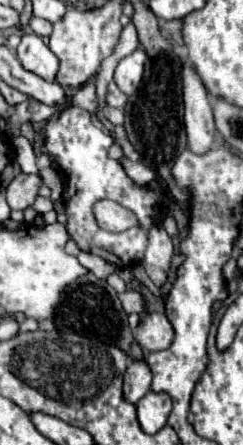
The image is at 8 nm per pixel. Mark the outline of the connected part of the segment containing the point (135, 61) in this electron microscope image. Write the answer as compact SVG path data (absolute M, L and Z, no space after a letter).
M136 48L132 54L120 60L114 72L114 82L124 94L132 96L140 88L147 60L148 56L142 48Z

